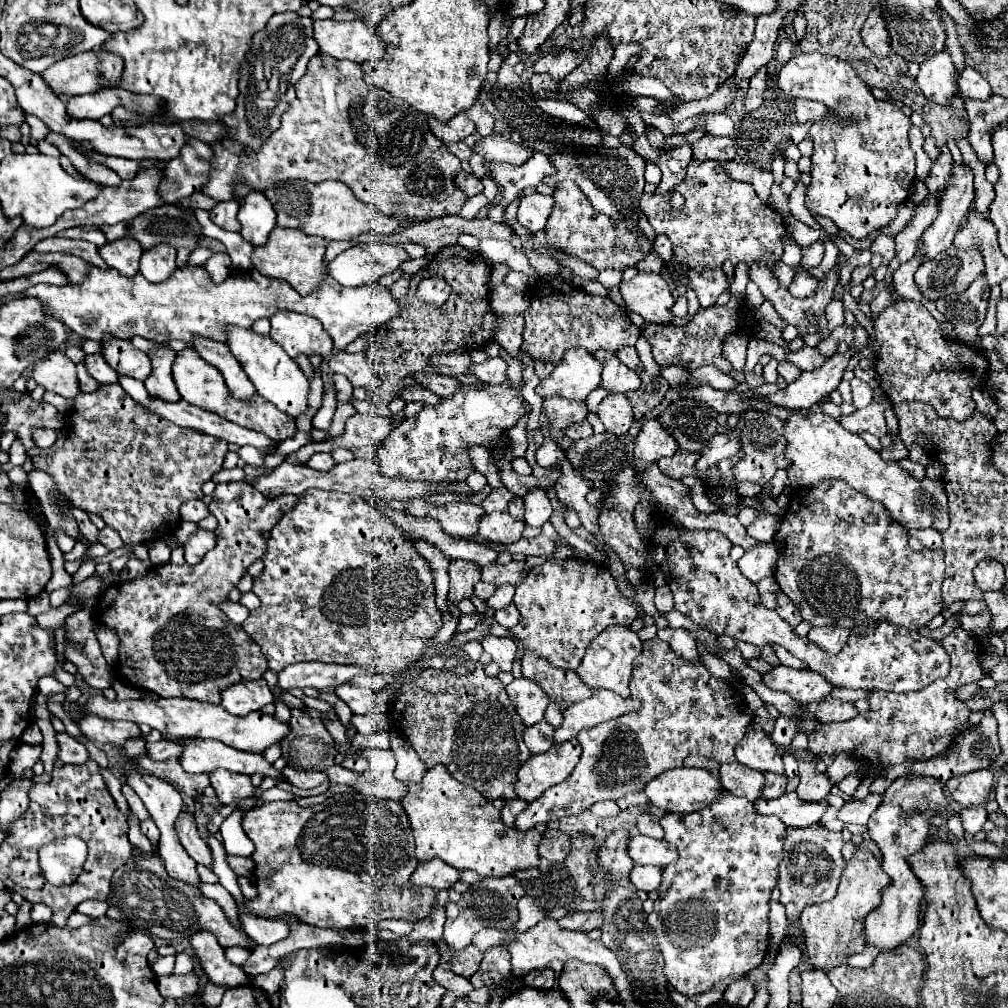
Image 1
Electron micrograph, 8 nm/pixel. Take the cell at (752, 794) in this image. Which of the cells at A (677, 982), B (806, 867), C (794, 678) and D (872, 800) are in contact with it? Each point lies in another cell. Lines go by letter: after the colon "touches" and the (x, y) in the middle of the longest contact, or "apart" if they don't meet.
A: touches (739, 796)
B: apart
C: apart
D: apart

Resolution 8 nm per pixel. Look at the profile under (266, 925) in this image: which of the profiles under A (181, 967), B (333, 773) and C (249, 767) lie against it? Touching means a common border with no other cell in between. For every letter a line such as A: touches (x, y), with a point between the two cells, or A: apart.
A: apart
B: apart
C: apart

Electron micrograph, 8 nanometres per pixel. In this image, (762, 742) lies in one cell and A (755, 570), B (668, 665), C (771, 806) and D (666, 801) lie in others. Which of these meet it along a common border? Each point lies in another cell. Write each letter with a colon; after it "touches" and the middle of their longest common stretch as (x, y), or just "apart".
A: apart
B: touches (740, 740)
C: apart
D: apart

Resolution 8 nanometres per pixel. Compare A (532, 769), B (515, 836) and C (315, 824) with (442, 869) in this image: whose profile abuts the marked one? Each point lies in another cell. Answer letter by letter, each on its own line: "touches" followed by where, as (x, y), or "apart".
A: apart
B: touches (441, 860)
C: touches (420, 886)

